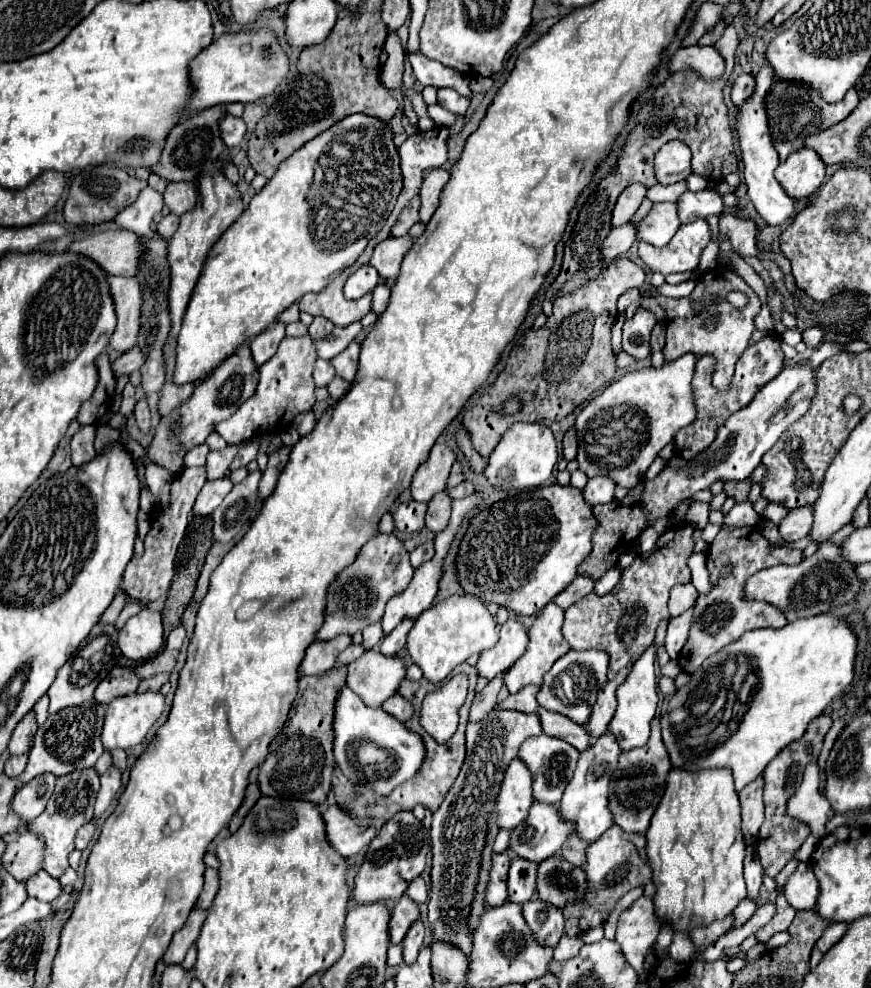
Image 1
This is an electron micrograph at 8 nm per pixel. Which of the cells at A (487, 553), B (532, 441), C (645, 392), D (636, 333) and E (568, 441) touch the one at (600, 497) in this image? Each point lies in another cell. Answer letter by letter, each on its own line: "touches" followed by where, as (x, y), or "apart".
A: touches (585, 499)
B: apart
C: touches (604, 476)
D: apart
E: apart

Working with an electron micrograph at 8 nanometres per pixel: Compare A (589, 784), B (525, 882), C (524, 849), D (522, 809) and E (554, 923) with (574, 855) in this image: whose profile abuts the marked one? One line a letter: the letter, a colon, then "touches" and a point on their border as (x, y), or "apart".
A: touches (580, 837)
B: apart
C: touches (563, 842)
D: apart
E: apart

